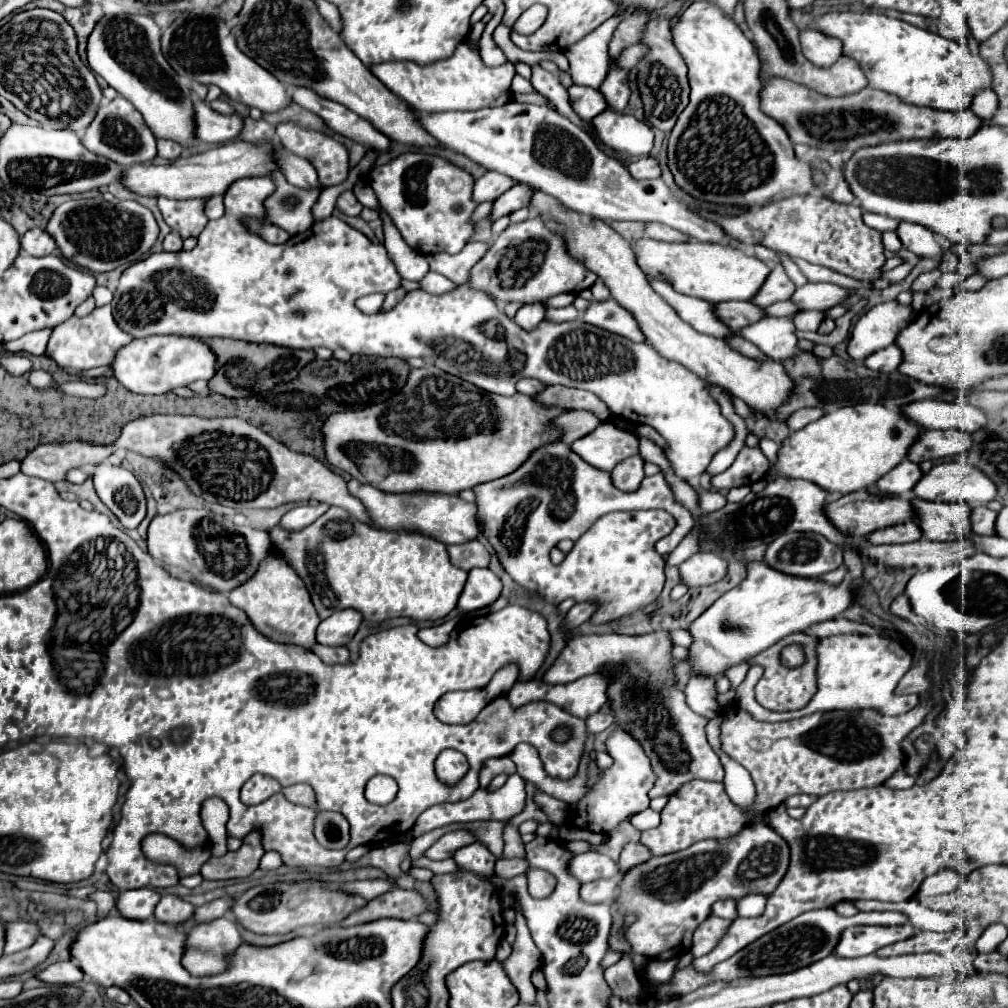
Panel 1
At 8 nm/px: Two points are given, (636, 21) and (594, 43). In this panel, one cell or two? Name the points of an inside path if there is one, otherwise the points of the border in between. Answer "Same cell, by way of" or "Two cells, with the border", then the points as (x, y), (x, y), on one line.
Two cells, with the border (612, 61), (609, 56), (608, 45), (611, 41), (615, 28), (617, 28), (617, 26), (624, 20), (624, 17), (626, 17), (627, 14)

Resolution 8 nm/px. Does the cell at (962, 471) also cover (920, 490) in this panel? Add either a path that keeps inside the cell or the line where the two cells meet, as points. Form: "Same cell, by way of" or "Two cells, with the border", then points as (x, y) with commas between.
Same cell, by way of (960, 476)

